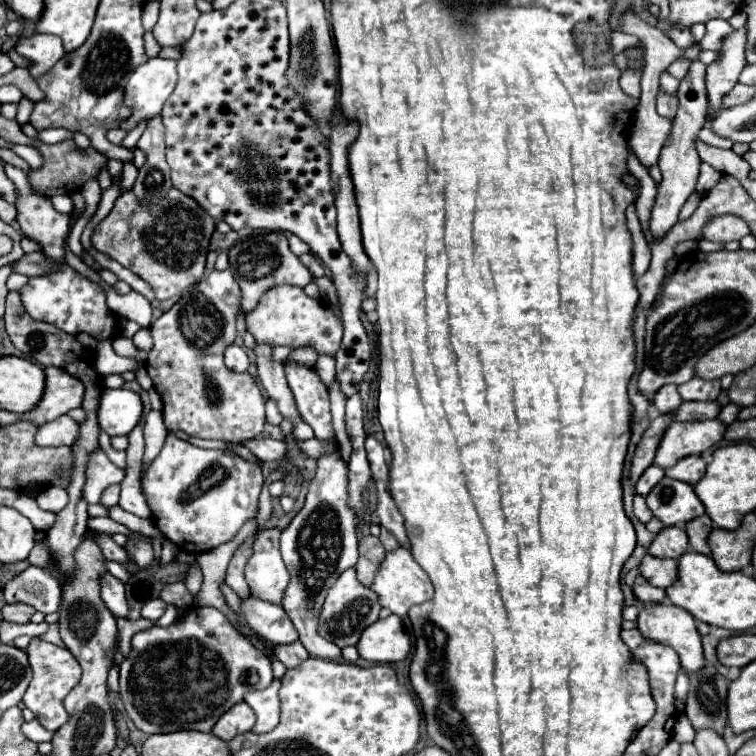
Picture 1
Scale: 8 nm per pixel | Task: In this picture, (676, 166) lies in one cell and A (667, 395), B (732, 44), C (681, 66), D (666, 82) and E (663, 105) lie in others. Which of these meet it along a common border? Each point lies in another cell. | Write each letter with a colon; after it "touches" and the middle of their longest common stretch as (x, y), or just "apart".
A: apart
B: touches (706, 93)
C: touches (686, 71)
D: touches (677, 88)
E: touches (677, 108)

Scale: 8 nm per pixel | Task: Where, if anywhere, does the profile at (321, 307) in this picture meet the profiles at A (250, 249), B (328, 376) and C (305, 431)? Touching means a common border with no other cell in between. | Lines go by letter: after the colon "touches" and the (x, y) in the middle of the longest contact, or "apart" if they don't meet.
A: touches (272, 287)
B: touches (327, 354)
C: touches (264, 344)

